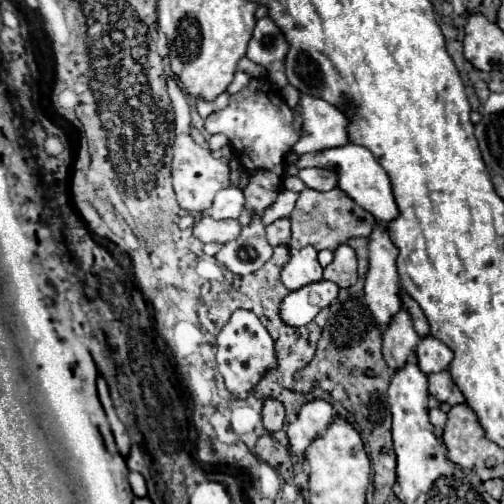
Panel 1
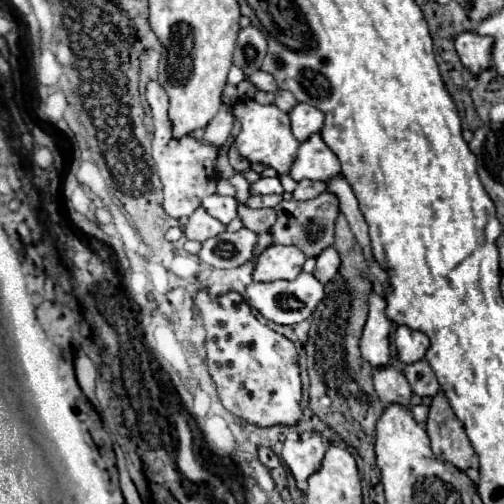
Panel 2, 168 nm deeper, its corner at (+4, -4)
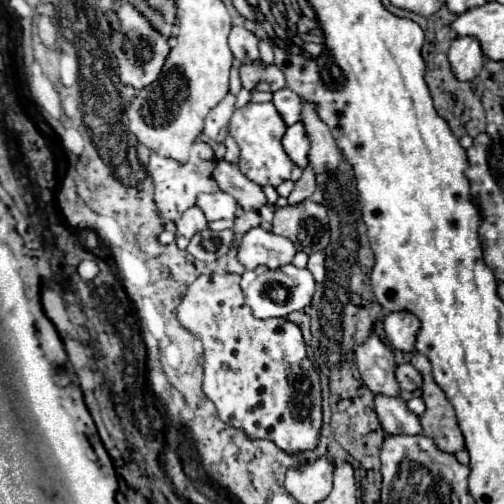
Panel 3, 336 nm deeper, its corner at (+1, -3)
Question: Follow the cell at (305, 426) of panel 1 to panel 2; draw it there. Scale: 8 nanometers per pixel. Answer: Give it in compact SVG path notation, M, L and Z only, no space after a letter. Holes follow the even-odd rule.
M320 433L304 435L298 443L284 443L282 459L286 467L292 471L296 483L304 487L306 479L318 469L322 457L324 457L326 445L322 441Z

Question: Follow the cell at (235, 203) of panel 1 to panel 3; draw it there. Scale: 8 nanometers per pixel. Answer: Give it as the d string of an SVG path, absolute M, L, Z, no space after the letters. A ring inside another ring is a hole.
M219 190L215 194L199 194L197 196L197 206L203 210L207 220L223 220L223 218L233 220L237 202L231 194Z

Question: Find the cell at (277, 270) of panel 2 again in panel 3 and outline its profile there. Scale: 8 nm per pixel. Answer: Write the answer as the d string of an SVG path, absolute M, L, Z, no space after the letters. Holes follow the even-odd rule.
M261 226L249 228L237 242L237 258L239 262L251 270L259 264L265 264L267 268L279 268L283 264L289 264L297 252L295 244L287 240L285 236L277 236L273 232L263 230Z

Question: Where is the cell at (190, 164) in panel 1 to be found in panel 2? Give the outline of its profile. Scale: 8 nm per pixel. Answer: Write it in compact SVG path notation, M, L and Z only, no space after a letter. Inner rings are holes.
M162 87L146 91L146 99L154 113L152 157L154 157L158 177L164 185L164 211L174 219L190 217L202 205L204 197L216 193L218 175L214 163L218 157L218 147L206 145L194 139L192 135L184 135L180 139L172 135L172 123L168 121L168 95L164 93Z

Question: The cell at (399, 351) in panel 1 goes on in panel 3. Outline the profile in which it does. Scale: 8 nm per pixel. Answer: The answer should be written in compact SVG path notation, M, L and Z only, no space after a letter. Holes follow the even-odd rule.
M375 396L375 412L385 434L421 434L419 418L401 398Z

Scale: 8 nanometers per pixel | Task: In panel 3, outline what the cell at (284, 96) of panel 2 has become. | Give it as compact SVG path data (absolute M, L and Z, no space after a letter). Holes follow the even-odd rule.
M255 60L255 62L249 62L249 64L241 64L239 76L241 76L241 90L239 90L237 102L235 102L237 108L243 108L249 102L249 90L253 90L259 82L271 84L273 92L285 86L283 72L275 64L263 64L261 60Z

